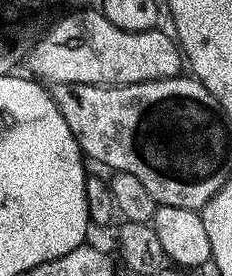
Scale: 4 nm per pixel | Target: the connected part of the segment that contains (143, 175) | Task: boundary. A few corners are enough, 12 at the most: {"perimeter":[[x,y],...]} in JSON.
{"perimeter":[[54,84],[57,112],[88,159],[137,176],[157,204],[199,210],[131,150],[147,98],[175,86]]}

